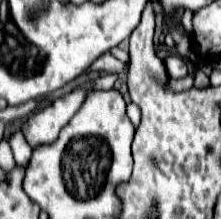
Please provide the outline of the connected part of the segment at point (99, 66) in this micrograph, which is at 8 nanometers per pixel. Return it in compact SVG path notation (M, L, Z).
M107 52L101 58L97 58L87 72L121 72L123 76L127 76L127 66Z

